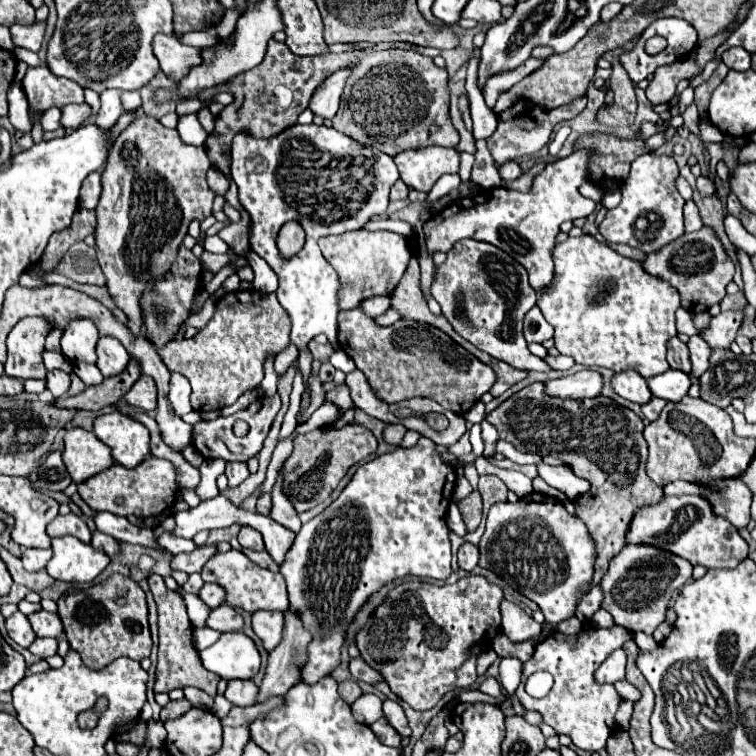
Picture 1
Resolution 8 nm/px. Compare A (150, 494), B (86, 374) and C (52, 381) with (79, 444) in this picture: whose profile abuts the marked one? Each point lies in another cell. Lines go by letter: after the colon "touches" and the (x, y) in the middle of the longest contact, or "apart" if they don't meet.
A: touches (96, 474)
B: apart
C: apart

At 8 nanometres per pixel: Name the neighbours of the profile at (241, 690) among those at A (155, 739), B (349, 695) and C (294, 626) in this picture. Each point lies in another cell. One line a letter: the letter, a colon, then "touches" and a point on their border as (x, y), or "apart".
A: apart
B: apart
C: touches (256, 695)

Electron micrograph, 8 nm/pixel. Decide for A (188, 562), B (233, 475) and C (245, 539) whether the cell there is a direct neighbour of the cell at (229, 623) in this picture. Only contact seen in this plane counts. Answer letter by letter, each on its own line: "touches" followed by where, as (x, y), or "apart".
A: apart
B: apart
C: apart

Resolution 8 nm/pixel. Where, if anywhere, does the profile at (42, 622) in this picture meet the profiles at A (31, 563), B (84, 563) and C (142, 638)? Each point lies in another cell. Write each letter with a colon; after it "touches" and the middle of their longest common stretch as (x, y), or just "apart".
A: apart
B: apart
C: touches (61, 622)

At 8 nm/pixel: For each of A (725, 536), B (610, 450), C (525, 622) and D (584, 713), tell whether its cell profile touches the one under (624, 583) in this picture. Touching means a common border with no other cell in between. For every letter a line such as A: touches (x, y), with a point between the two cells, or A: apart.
A: touches (663, 550)
B: touches (609, 563)
C: apart
D: touches (623, 628)

